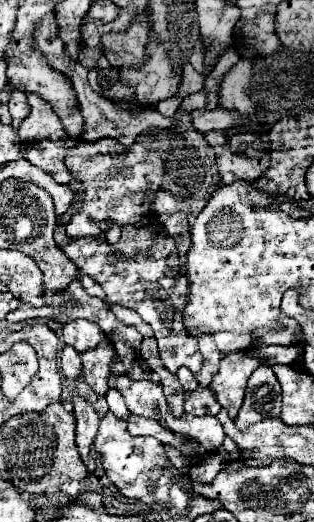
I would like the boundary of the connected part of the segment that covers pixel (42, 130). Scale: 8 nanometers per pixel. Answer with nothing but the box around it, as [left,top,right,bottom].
[19,94,79,184]

